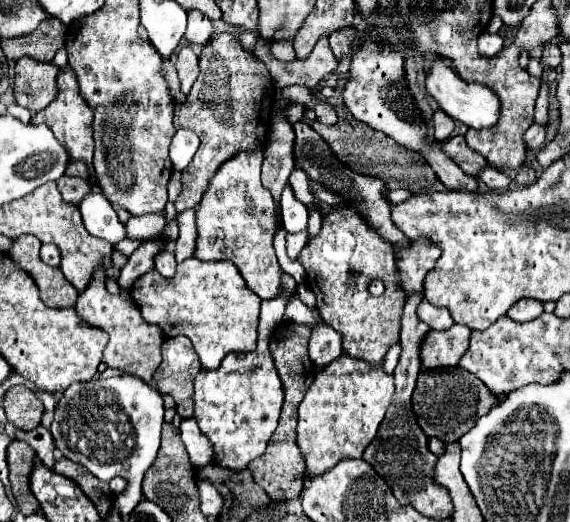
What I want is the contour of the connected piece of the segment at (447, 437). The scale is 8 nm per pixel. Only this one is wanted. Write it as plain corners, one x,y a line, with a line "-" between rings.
439,367
439,369
421,369
417,387
413,393
413,411
417,421
427,437
437,437
443,443
457,441
467,433
475,421
485,415
497,397
475,375
459,367

